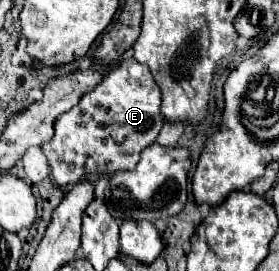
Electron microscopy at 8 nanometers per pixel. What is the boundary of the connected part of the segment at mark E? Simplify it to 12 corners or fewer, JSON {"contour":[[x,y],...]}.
{"contour":[[119,62],[41,146],[67,188],[135,168],[163,124],[149,68]]}

